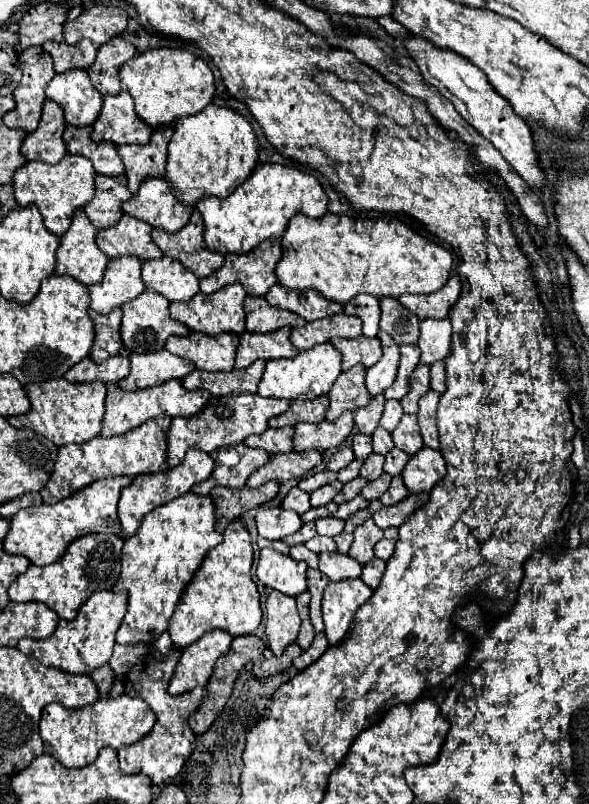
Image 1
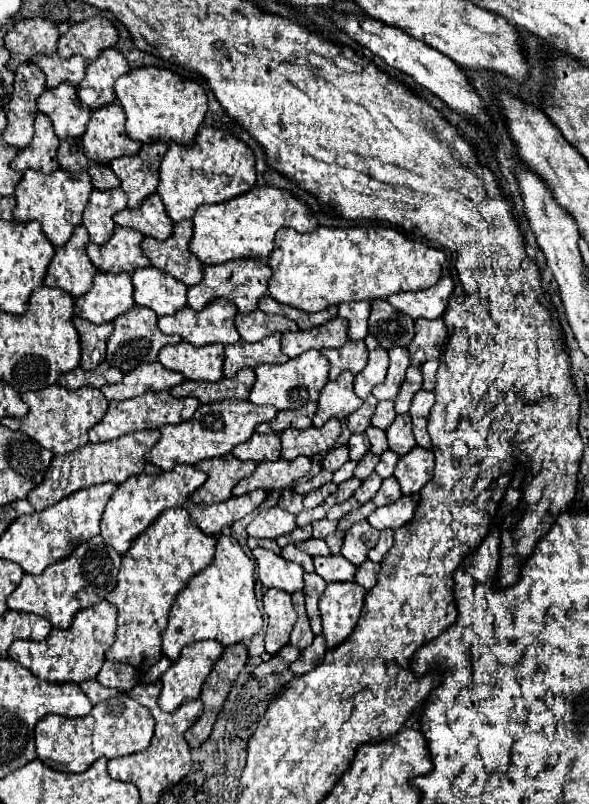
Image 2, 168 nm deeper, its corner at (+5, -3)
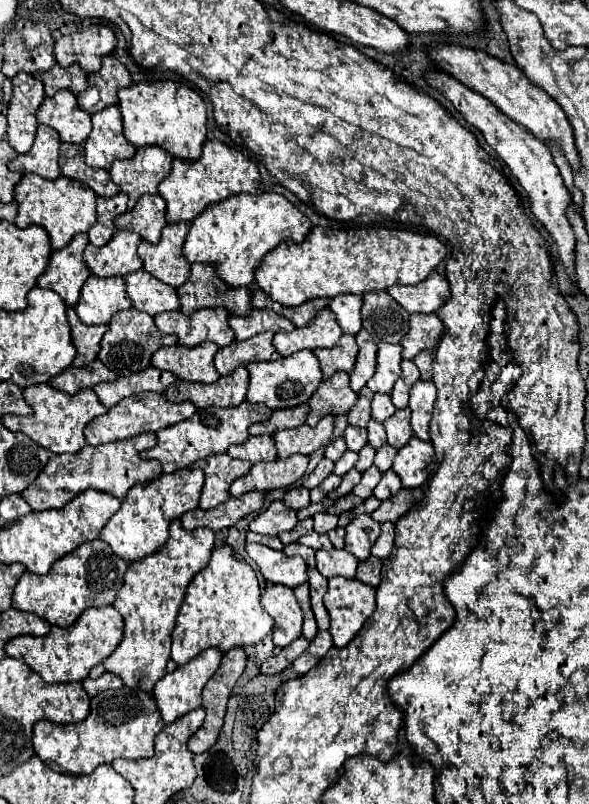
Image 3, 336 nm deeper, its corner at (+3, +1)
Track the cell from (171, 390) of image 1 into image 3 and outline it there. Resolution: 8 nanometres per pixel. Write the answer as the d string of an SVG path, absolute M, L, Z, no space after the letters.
M141 393L141 395L133 395L129 399L123 399L115 407L111 407L105 415L89 421L87 427L85 427L85 439L87 439L89 445L101 445L101 443L111 443L111 441L135 437L135 435L145 433L145 431L159 431L163 427L169 427L169 425L175 425L179 421L189 419L195 411L196 407L191 401L171 403L161 393Z

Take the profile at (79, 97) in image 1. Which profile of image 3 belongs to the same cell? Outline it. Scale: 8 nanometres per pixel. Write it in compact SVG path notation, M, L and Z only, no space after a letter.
M69 89L45 97L37 109L37 121L53 127L65 143L81 143L91 131L91 115L77 105L77 99Z

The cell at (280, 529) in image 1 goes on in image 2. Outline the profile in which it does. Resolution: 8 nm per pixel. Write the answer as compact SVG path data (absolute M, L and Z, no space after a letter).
M281 507L263 509L249 525L247 533L251 537L265 537L265 539L277 539L279 535L287 535L295 529L295 515L283 511Z

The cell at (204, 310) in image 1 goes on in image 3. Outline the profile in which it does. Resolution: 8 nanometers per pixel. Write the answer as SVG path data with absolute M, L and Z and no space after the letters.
M225 307L201 309L193 315L183 315L181 311L167 311L155 317L155 325L161 333L173 333L185 347L199 345L203 341L213 341L225 347L235 341L235 333L229 327L229 311Z

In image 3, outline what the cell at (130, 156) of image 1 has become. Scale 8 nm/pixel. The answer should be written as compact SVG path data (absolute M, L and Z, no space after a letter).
M139 149L133 159L117 159L109 169L111 179L121 187L123 193L129 195L129 207L127 209L133 209L141 195L157 193L157 187L165 177L165 175L145 173L141 163L143 163L143 149Z

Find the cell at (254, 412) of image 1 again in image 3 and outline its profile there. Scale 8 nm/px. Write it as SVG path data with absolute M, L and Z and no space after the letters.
M243 401L237 407L205 407L197 409L191 419L175 423L173 427L165 427L157 431L157 445L143 453L145 459L157 459L163 465L165 473L173 473L179 469L189 467L199 459L207 459L215 453L225 453L229 445L243 443L249 437L249 425L269 419L273 409L265 407L263 403L247 403Z

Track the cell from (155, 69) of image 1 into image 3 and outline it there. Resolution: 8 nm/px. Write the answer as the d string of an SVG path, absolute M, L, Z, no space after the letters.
M141 81L119 89L119 109L123 115L125 137L135 147L157 145L179 159L197 159L207 133L207 111L203 97L175 81Z

